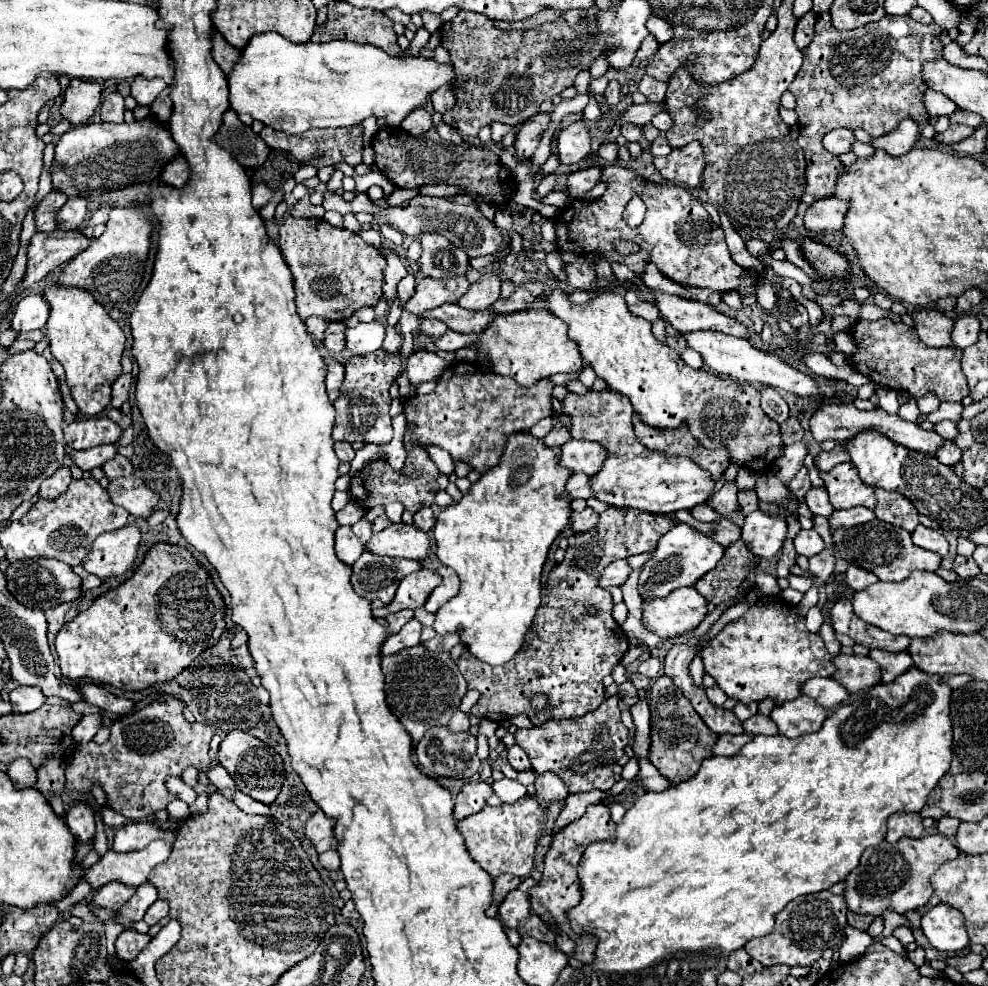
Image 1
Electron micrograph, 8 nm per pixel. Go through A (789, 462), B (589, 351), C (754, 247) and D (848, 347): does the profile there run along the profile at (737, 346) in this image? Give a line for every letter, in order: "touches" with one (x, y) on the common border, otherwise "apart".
A: apart
B: touches (726, 378)
C: apart
D: apart

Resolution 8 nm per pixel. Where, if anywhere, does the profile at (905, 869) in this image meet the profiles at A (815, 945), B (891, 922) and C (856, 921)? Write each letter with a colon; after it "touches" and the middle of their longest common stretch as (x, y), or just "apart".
A: touches (845, 902)
B: touches (892, 910)
C: touches (861, 913)

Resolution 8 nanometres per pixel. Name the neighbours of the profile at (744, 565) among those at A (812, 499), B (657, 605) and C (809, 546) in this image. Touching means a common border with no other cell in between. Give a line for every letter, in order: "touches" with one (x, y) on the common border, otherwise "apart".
A: apart
B: touches (700, 594)
C: apart

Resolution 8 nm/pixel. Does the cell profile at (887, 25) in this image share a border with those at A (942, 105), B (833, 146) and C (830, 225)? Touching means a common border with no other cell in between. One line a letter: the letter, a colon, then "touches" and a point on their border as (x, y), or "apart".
A: touches (923, 103)
B: touches (830, 131)
C: touches (818, 199)

